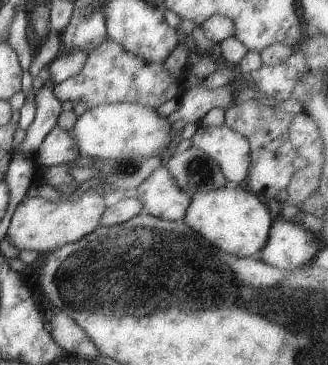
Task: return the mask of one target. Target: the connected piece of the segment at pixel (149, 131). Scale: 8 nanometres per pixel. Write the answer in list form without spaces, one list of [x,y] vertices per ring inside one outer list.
[[[110,103],[88,109],[77,118],[75,127],[70,131],[81,156],[90,156],[101,161],[137,156],[162,158],[171,142],[171,123],[161,117],[157,109],[139,103]]]

